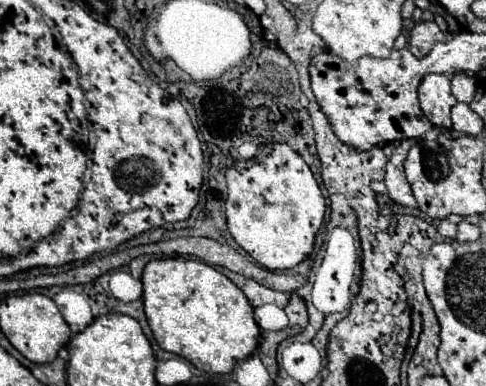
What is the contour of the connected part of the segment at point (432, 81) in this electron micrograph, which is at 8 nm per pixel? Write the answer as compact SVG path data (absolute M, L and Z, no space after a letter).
M428 75L418 87L418 95L422 113L430 119L430 123L452 129L450 111L458 99L450 91L450 75Z

